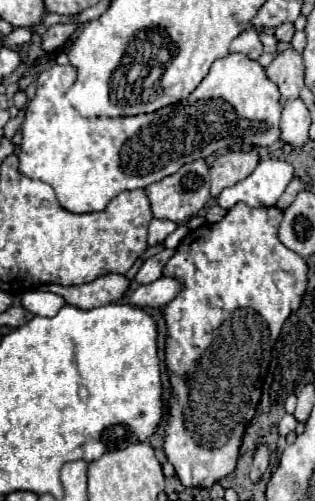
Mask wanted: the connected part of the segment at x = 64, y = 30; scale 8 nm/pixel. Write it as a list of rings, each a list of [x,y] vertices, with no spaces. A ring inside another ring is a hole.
[[[68,22],[68,24],[56,24],[56,26],[50,26],[46,30],[46,34],[42,36],[42,48],[44,50],[58,50],[64,46],[64,42],[78,30],[78,24],[76,22]]]

